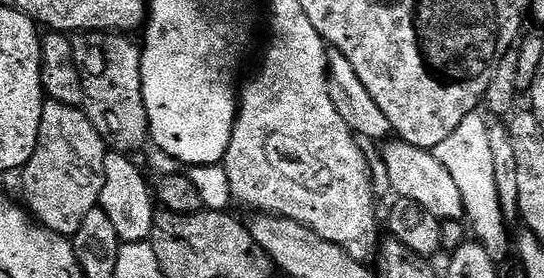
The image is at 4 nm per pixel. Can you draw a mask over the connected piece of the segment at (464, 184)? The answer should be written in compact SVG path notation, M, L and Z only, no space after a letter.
M475 113L464 117L460 125L456 128L456 133L451 133L445 141L440 141L440 145L434 147L434 156L445 165L452 173L452 181L456 181L456 186L460 188L462 194L462 210L465 218L470 218L470 223L474 226L477 238L483 247L488 249L488 253L495 257L501 257L506 251L506 219L502 216L502 203L498 200L498 189L500 182L495 176L495 166L492 161L492 150L489 145L488 119L485 114Z

